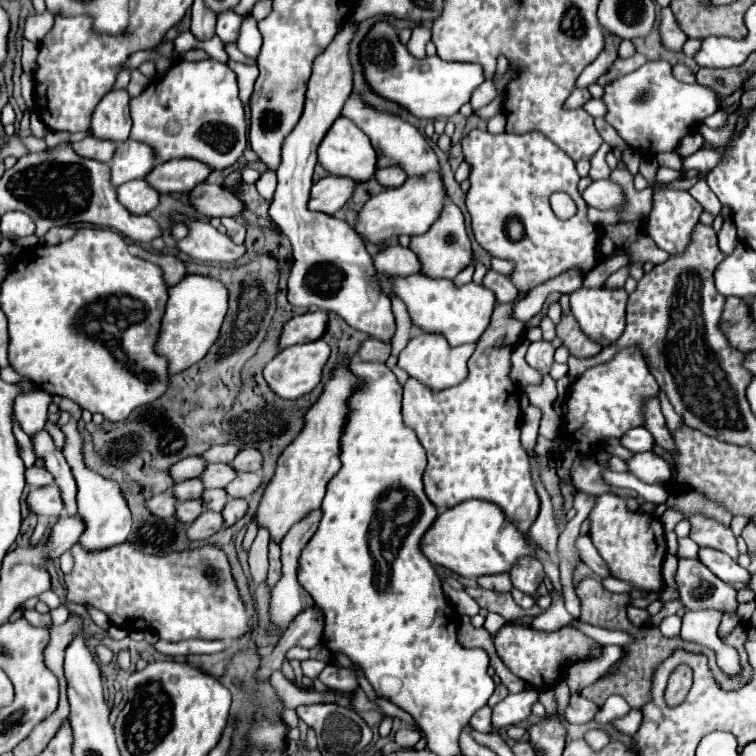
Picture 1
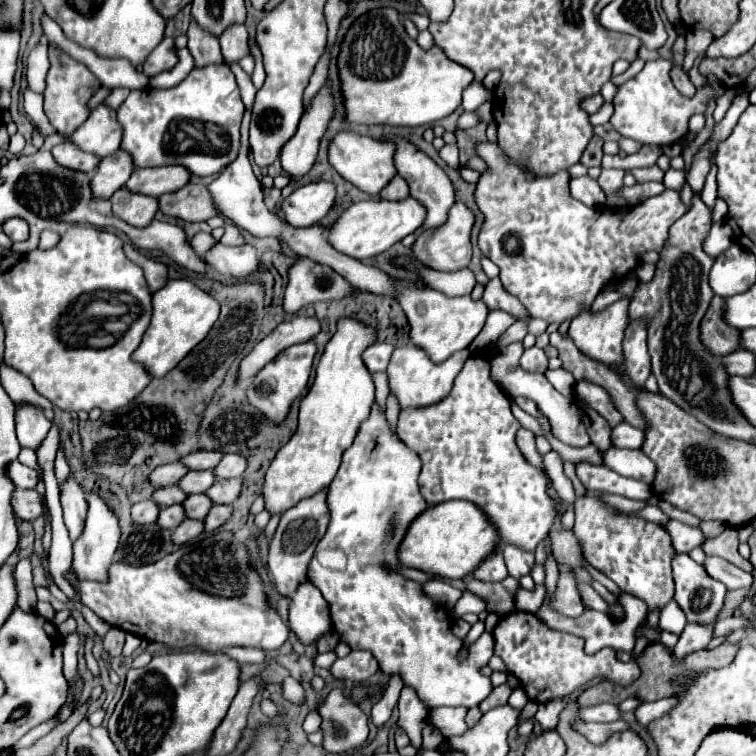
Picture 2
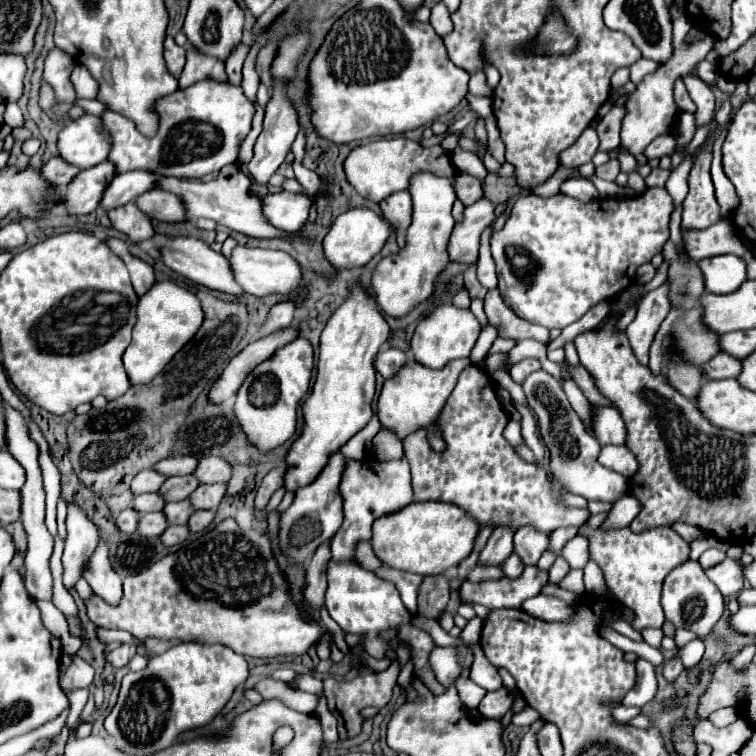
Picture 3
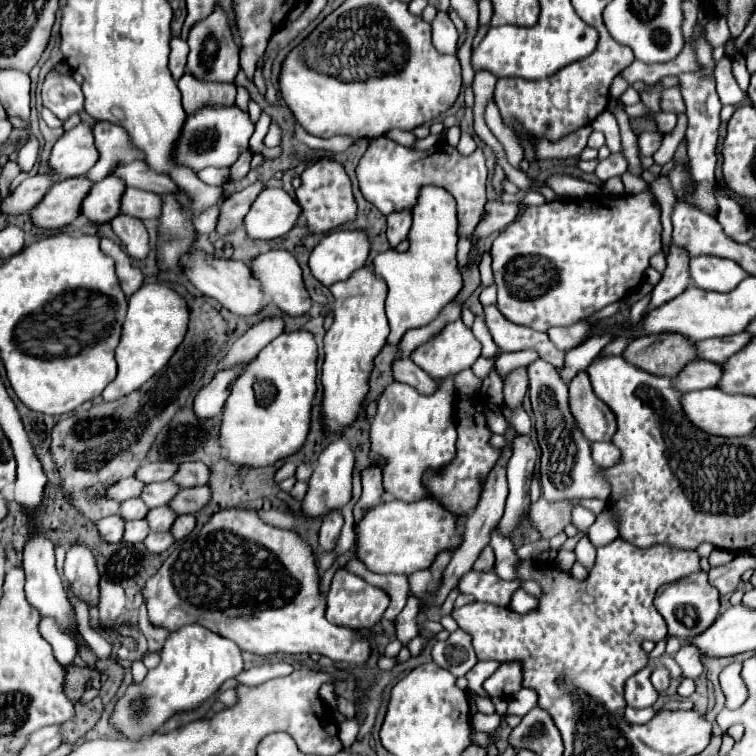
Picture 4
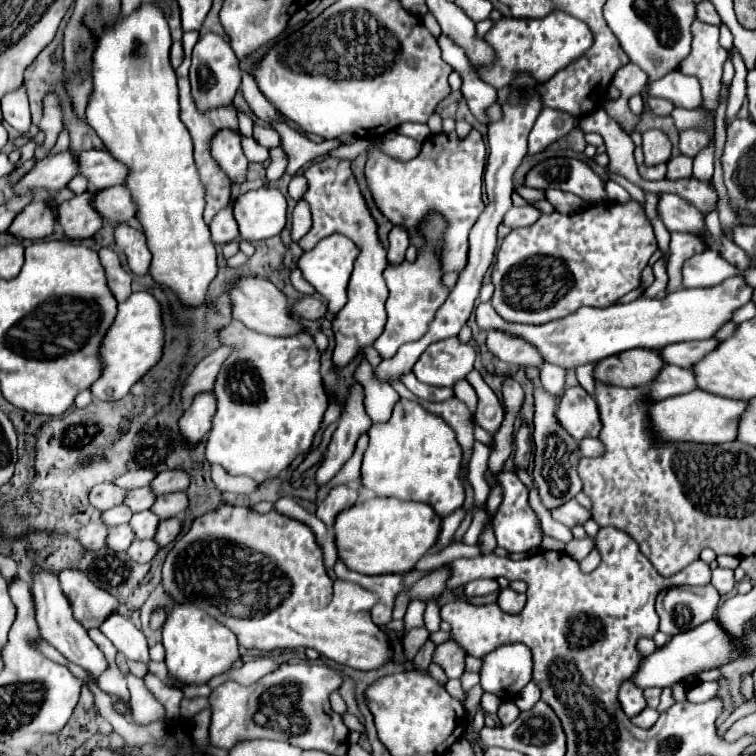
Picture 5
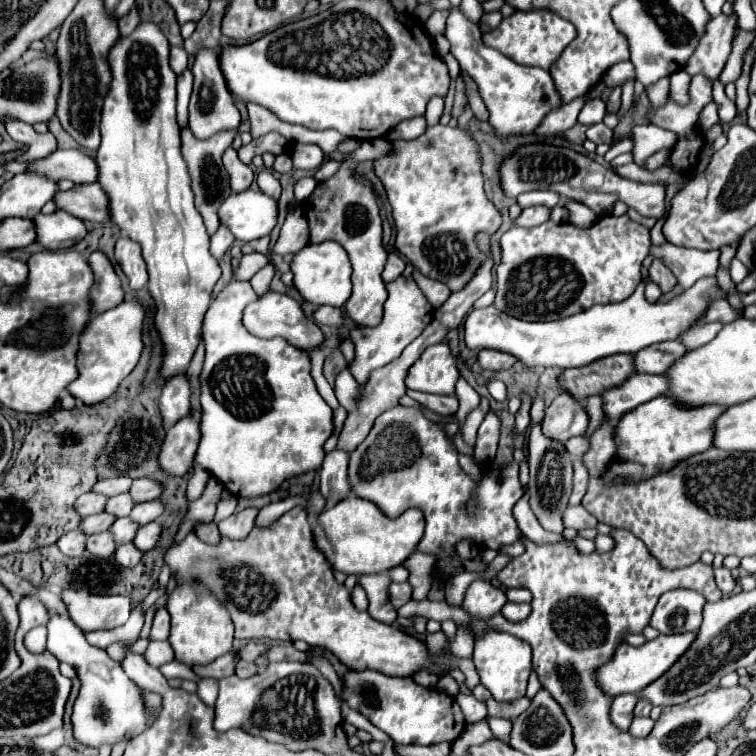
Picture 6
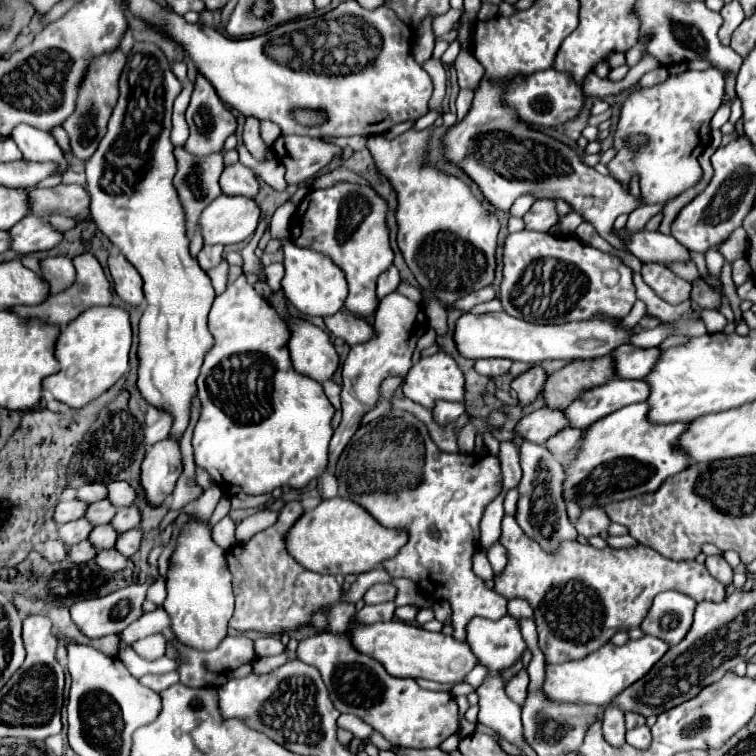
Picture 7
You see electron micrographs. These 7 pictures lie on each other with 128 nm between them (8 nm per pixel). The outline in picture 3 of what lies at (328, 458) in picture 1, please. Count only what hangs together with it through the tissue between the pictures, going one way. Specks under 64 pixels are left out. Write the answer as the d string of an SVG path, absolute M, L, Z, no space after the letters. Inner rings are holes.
M354 286L352 298L330 316L320 338L316 382L312 394L302 404L304 426L286 454L288 468L282 484L286 492L296 492L298 488L312 484L328 464L330 454L338 452L372 418L372 400L376 392L374 358L388 340L388 334L390 326L376 310L374 300L368 298L360 286Z

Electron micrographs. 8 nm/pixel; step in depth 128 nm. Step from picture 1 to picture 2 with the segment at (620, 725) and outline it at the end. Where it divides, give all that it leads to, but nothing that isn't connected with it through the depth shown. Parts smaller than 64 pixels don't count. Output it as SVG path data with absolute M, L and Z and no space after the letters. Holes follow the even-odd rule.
M662 698L658 702L644 702L634 710L636 722L642 726L648 726L648 722L652 722L654 718L660 718L666 712L670 712L676 706L676 702L678 702L676 698Z

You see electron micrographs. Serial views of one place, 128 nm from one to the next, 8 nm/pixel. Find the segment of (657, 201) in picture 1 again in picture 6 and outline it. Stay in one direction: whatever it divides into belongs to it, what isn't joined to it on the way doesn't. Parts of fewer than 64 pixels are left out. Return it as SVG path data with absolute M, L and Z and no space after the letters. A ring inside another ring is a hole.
M600 216L592 226L580 228L556 224L552 220L534 228L510 228L500 238L502 262L496 268L496 300L494 306L514 318L528 322L548 322L568 318L594 304L610 304L626 300L640 284L642 262L650 250L650 230L624 216Z

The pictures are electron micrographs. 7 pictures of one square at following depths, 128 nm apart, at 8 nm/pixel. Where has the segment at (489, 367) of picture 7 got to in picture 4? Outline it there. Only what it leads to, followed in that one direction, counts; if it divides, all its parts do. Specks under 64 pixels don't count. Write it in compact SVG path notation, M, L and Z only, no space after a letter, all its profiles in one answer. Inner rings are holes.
M496 304L484 306L484 318L500 352L518 352L534 348L540 354L540 358L544 358L552 366L556 368L564 366L564 352L552 344L546 332L536 332L528 326L510 322L508 318L502 316Z

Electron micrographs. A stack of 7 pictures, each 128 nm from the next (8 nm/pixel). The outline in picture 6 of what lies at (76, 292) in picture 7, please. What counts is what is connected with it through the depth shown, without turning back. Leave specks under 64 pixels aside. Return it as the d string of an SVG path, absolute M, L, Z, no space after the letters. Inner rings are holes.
M100 250L92 252L88 256L88 262L96 276L96 284L92 286L92 302L94 302L94 310L100 314L118 306L124 300L124 290L114 270L114 264L108 260L104 252Z

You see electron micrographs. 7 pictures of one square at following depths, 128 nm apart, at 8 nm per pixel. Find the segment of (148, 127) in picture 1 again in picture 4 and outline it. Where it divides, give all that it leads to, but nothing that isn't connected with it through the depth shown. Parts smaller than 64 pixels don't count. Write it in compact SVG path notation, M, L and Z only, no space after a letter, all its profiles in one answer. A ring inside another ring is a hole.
M202 104L196 112L186 116L186 122L180 130L180 142L174 142L172 156L178 166L188 166L194 172L200 172L206 166L214 168L230 168L238 156L248 148L248 140L254 132L254 122L246 110L240 110L236 104L218 106L218 104ZM96 122L94 124L94 138L96 138L96 148L100 152L100 160L96 166L88 172L88 178L92 182L100 182L110 172L122 164L130 164L134 160L144 160L144 152L134 148L130 134L120 128L118 124L112 122Z

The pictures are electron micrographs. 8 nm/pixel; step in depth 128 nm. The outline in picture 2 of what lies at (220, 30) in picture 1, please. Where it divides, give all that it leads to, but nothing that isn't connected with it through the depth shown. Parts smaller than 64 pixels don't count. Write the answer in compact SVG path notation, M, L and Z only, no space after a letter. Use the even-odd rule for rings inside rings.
M230 24L220 36L222 56L228 62L238 62L248 54L248 32L244 24Z

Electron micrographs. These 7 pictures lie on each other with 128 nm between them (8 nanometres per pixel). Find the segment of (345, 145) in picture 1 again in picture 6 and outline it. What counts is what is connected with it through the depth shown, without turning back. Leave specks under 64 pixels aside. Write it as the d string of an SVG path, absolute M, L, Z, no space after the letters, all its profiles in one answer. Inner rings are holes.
M436 124L428 128L416 140L396 140L396 152L374 160L374 172L384 184L388 202L392 206L392 216L396 224L396 248L428 278L440 280L450 286L452 292L464 288L476 268L484 262L484 254L476 246L476 232L494 234L502 218L492 202L484 194L484 176L482 176L482 156L476 140L468 130Z

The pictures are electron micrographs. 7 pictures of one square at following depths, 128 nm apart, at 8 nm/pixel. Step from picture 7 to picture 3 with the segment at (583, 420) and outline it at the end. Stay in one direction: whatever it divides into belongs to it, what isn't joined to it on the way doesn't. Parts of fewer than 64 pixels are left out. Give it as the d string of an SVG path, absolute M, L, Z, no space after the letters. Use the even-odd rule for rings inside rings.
M728 352L716 354L708 364L704 364L704 374L710 380L720 380L720 378L738 378L742 372L742 362L740 358L730 356Z

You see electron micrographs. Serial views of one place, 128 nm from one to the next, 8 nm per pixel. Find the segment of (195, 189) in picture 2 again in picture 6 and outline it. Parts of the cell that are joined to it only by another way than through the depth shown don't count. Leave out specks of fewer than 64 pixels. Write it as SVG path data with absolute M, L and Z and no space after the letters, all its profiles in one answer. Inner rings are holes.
M76 184L68 192L58 192L54 196L56 208L72 212L86 222L110 222L110 202L106 190L96 184Z

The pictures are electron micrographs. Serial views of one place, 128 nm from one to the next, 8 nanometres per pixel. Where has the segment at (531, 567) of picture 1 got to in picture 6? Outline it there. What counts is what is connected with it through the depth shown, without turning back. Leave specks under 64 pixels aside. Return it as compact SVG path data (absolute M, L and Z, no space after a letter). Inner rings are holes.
M580 504L580 506L568 506L562 514L562 522L566 528L582 530L582 528L594 528L598 520Z

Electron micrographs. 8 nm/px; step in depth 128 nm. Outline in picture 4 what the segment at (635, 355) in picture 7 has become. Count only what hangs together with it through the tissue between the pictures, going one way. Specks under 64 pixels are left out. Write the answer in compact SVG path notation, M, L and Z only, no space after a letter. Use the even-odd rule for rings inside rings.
M742 332L734 336L724 336L724 338L710 338L696 344L696 352L702 360L716 360L716 362L726 362L730 356L740 352L748 342L752 340L752 334Z

